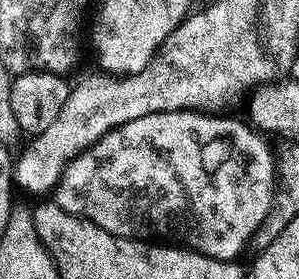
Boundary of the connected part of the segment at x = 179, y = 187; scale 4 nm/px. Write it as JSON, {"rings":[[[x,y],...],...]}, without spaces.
{"rings":[[[185,109],[182,111],[159,111],[143,115],[121,123],[119,127],[111,128],[97,138],[96,142],[86,150],[75,155],[66,165],[62,177],[56,183],[54,201],[66,213],[74,213],[74,217],[82,217],[86,221],[94,221],[102,229],[114,233],[118,237],[127,239],[142,239],[145,241],[167,241],[172,245],[183,245],[194,251],[201,251],[215,259],[237,260],[244,251],[244,246],[268,222],[268,215],[272,211],[274,196],[278,190],[278,159],[272,155],[272,147],[267,143],[265,136],[256,127],[249,125],[243,119],[223,119],[220,113],[205,113],[199,109]]]}

